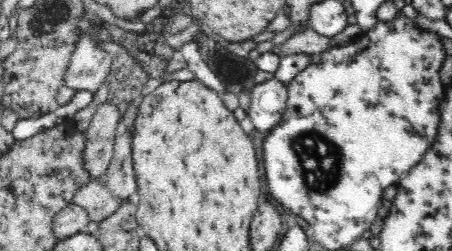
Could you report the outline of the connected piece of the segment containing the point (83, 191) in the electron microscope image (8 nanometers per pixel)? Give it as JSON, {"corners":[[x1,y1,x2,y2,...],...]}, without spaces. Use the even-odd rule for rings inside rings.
{"corners":[[92,179,89,183,81,185,73,195,73,202,85,208,89,218,93,221,103,221,109,215,113,215,122,199,113,195,109,188,103,183,102,180]]}

